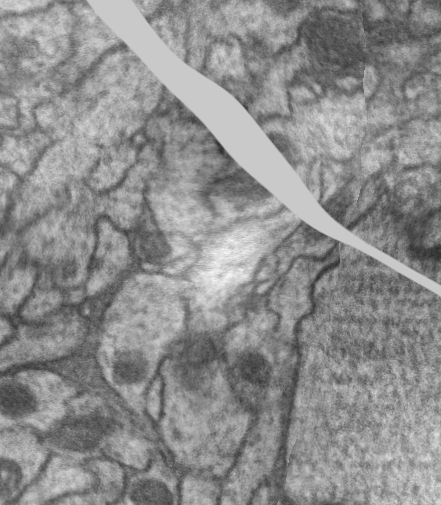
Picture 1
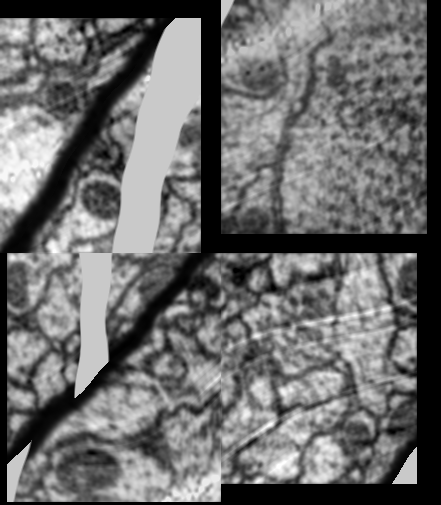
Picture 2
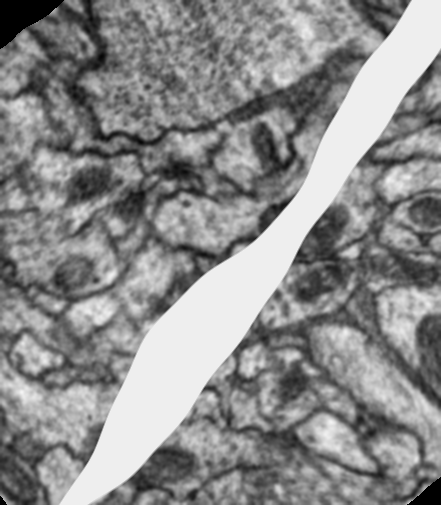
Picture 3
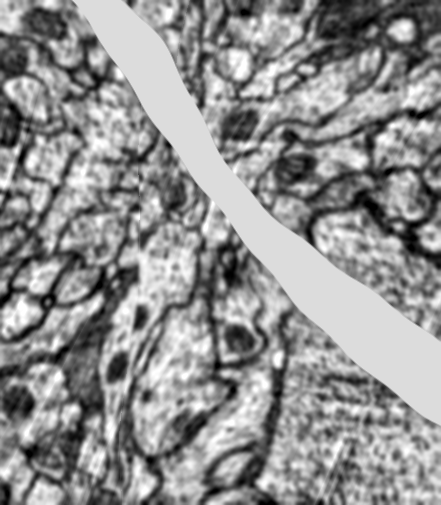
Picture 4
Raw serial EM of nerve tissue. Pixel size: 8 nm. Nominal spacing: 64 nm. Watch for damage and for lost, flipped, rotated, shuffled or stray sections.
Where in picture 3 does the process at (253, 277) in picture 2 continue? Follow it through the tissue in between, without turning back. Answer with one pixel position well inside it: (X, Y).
(122, 496)

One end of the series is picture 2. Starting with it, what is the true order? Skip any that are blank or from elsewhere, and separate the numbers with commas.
2, 4, 1, 3

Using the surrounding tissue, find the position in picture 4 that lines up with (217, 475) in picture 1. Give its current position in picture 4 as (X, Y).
(165, 453)

